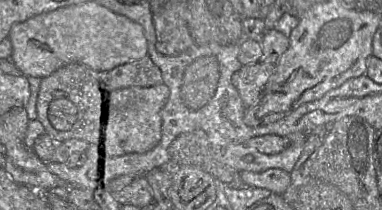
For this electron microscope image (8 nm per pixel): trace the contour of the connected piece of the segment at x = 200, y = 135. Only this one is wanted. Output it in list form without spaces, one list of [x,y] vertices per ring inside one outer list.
[[[204,129],[181,133],[170,147],[171,160],[179,165],[194,165],[210,173],[216,180],[234,189],[245,189],[240,171],[222,163],[214,153],[209,134]]]

